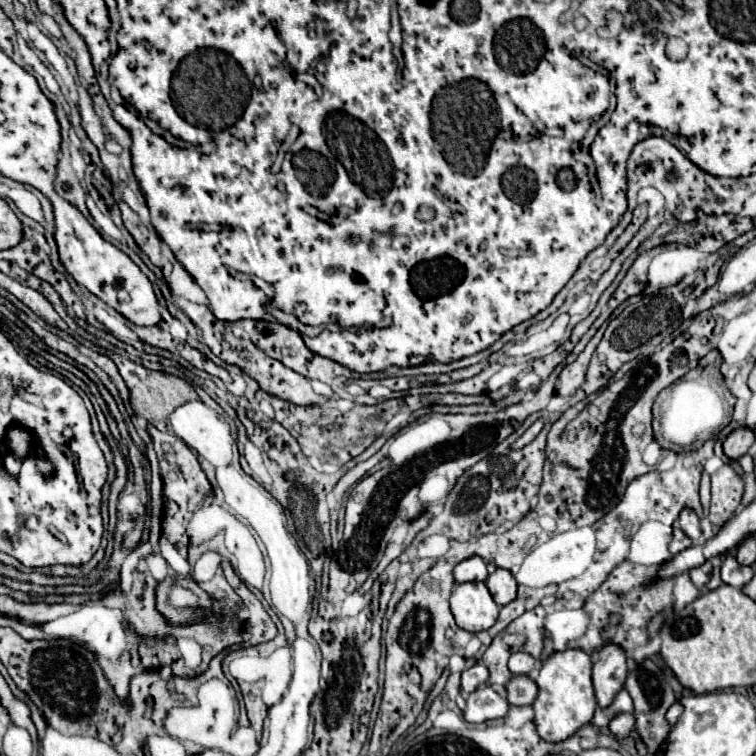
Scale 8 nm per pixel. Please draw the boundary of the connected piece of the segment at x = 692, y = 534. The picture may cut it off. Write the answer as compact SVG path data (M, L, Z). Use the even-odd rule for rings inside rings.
M685 508L679 516L679 524L683 528L683 532L689 536L689 538L699 538L701 536L701 526L699 526L699 516L695 514L695 510L691 508Z

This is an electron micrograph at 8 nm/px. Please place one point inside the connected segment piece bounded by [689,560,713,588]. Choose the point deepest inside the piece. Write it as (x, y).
(700, 575)

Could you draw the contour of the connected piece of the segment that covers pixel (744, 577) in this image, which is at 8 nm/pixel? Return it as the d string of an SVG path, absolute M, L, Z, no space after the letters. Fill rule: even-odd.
M727 554L721 564L721 578L725 584L743 588L751 578L755 576L755 570L751 566L741 566L733 554Z

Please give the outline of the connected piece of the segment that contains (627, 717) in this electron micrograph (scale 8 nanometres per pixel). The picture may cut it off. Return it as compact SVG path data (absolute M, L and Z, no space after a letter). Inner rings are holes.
M621 714L609 724L611 734L617 738L627 738L633 728L635 728L635 714Z

